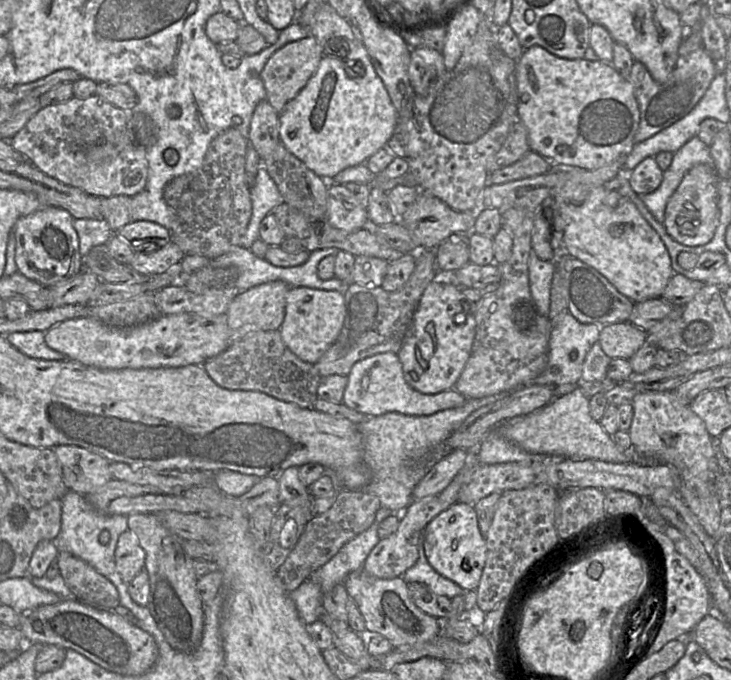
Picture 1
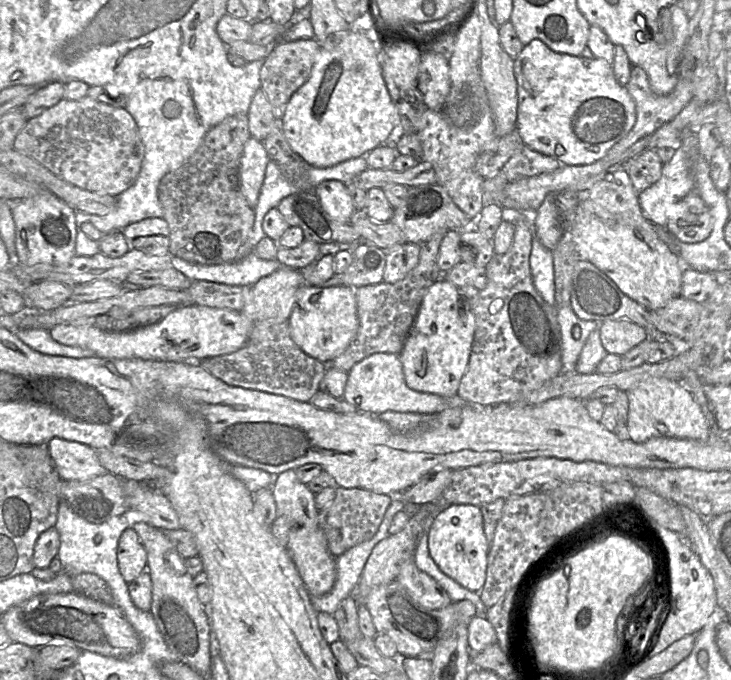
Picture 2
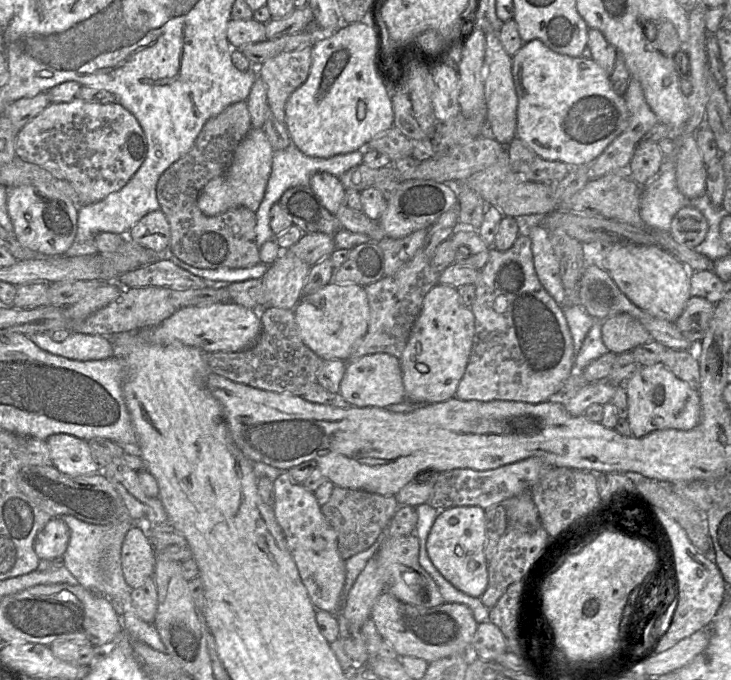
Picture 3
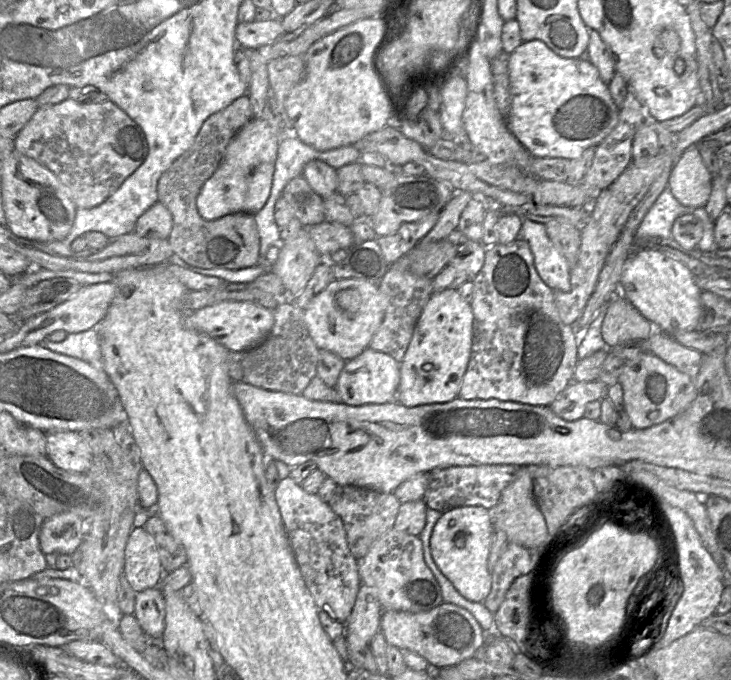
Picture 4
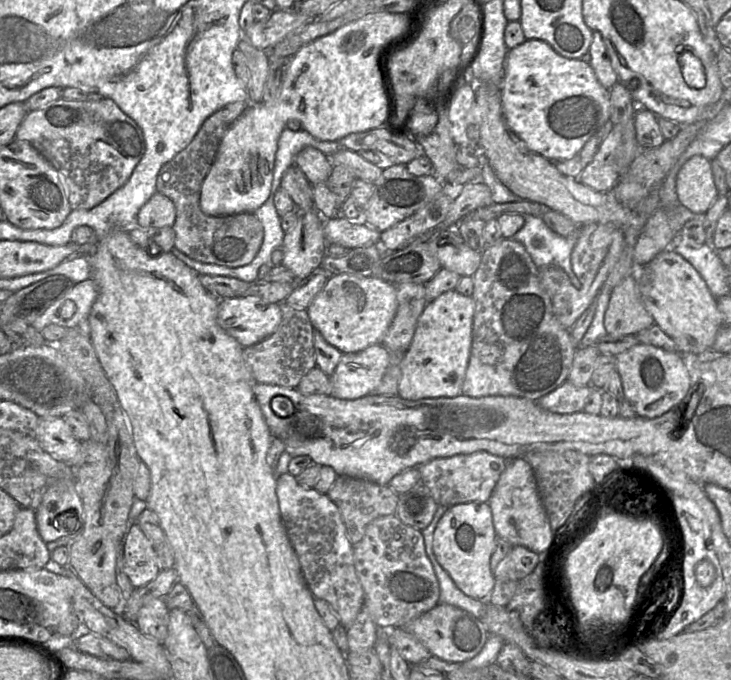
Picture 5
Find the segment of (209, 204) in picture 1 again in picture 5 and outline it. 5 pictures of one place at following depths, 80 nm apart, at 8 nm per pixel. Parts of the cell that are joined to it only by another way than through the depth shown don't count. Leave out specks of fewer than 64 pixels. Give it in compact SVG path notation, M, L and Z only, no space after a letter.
M249 101L234 102L212 114L191 143L164 164L158 173L157 192L168 197L176 208L172 225L174 247L195 261L229 268L241 267L252 262L262 245L264 230L254 213L215 217L204 214L199 206L201 186L215 160L222 137L250 105Z

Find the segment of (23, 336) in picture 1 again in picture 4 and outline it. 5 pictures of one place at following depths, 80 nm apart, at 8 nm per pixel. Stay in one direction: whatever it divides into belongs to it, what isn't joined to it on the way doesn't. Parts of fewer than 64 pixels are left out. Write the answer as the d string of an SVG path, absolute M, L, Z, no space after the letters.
M95 328L68 334L61 342L45 339L39 345L56 353L75 357L89 363L101 364L102 361L99 334Z

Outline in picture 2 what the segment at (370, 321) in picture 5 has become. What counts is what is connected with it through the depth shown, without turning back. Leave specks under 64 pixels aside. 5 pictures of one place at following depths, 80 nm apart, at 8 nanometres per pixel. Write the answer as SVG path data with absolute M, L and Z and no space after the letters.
M302 285L295 294L288 324L292 340L305 354L329 364L345 351L359 329L354 288L345 285L330 287Z

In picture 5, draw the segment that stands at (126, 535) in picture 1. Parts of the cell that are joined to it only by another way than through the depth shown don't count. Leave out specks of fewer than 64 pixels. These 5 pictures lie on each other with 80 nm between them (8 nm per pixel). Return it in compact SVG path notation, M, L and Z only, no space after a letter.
M134 524L124 545L124 571L134 588L140 588L153 581L162 568L152 543Z

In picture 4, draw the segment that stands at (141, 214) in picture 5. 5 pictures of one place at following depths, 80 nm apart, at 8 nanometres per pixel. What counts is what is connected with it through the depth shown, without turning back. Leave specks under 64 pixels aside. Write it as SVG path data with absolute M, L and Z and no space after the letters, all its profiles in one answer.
M157 201L138 218L133 232L140 237L168 239L172 225L170 211Z

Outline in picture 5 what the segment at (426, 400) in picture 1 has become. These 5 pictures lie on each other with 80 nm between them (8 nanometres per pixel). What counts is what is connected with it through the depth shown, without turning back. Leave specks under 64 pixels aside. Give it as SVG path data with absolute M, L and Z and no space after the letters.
M374 344L366 349L350 354L343 354L335 371L329 377L332 384L330 396L344 400L356 400L375 394L390 364L391 353L381 344Z

